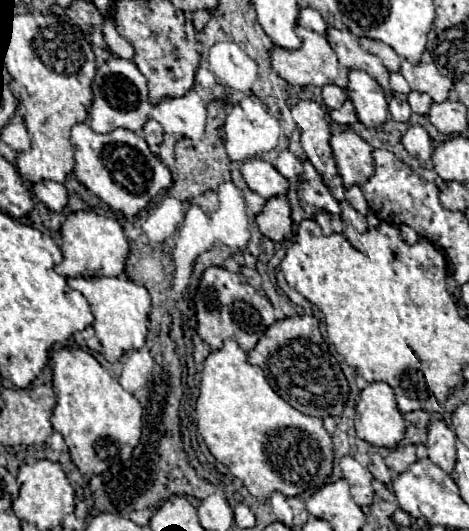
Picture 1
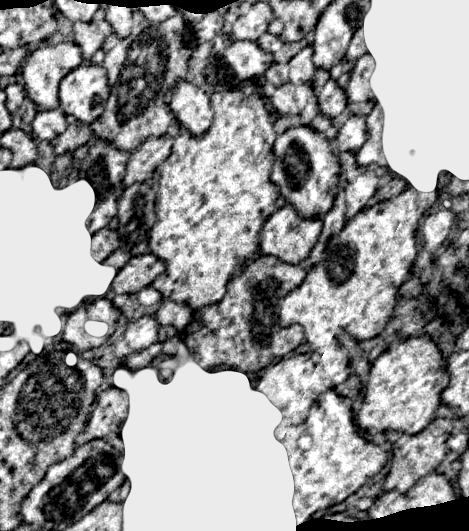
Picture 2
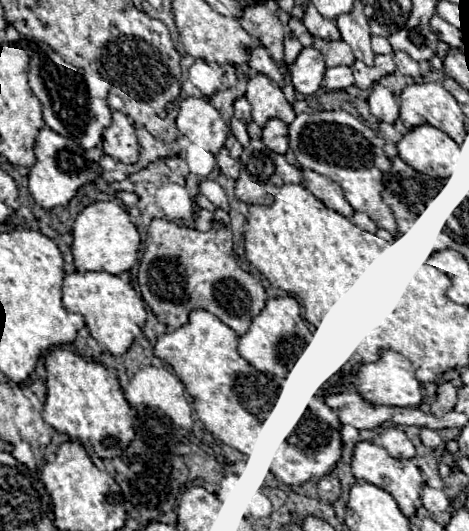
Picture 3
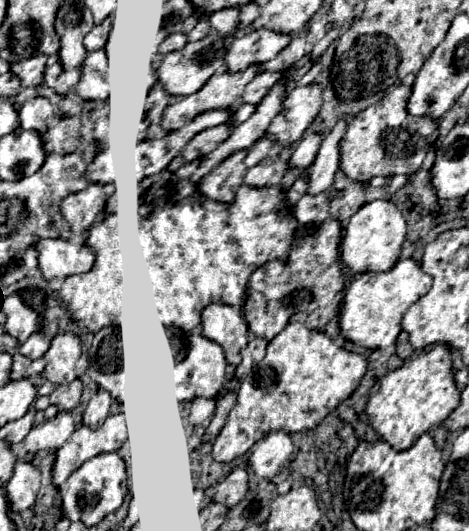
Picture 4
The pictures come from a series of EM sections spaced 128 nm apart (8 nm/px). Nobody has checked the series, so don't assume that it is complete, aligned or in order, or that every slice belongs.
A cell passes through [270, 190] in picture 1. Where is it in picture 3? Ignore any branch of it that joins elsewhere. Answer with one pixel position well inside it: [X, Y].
[198, 121]

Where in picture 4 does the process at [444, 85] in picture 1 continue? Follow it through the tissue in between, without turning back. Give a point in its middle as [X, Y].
[73, 21]

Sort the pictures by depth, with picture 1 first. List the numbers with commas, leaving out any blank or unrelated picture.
1, 3, 2, 4

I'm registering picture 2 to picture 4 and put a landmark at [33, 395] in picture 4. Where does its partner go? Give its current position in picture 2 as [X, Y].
[320, 65]

